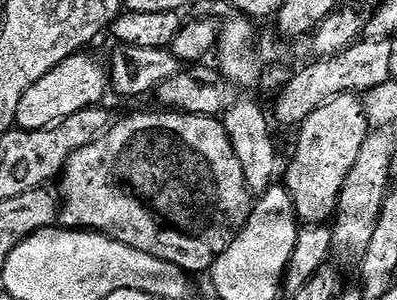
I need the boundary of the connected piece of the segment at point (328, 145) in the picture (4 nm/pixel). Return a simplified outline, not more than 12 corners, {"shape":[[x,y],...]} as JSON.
{"shape":[[354,93],[298,126],[281,181],[303,225],[334,218],[373,126]]}

